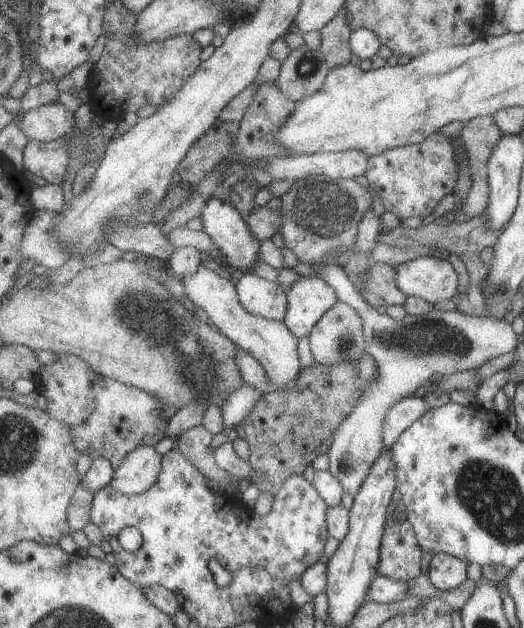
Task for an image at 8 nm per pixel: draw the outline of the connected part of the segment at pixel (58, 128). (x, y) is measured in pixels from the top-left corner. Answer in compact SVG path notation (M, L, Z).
M58 102L47 103L29 109L28 111L24 111L22 120L20 122L16 122L16 125L26 136L28 142L49 142L64 137L65 135L69 135L72 132L72 129L74 128L74 116L72 112Z

